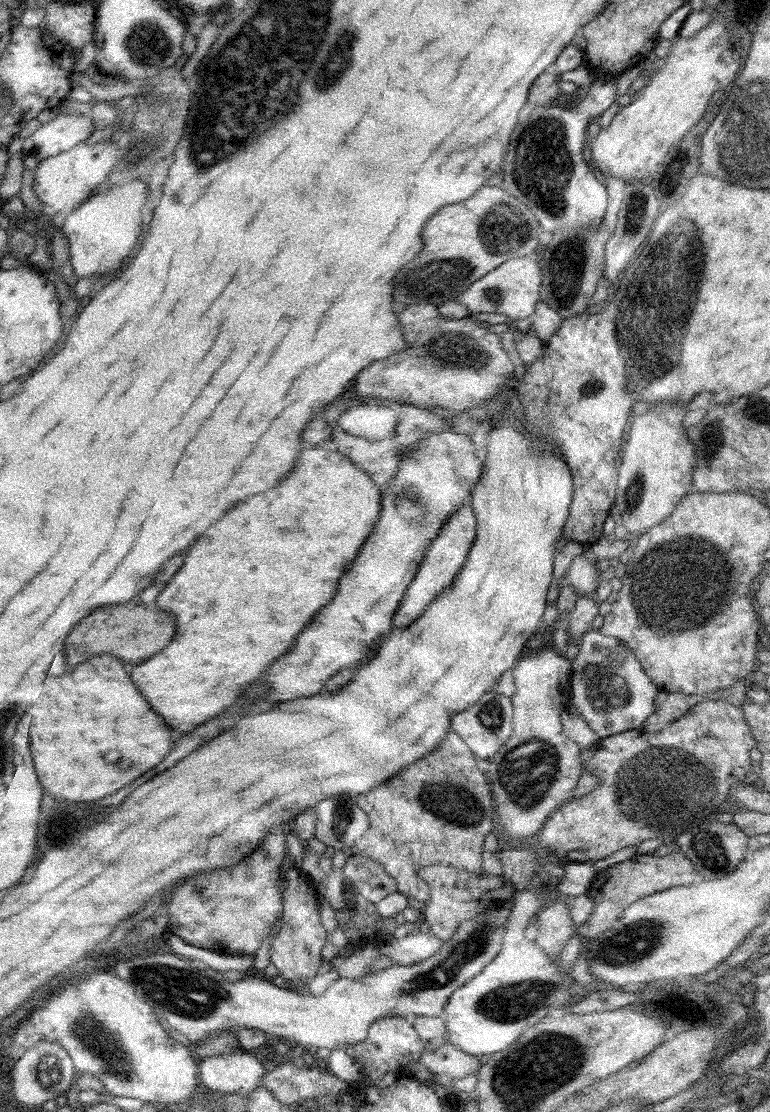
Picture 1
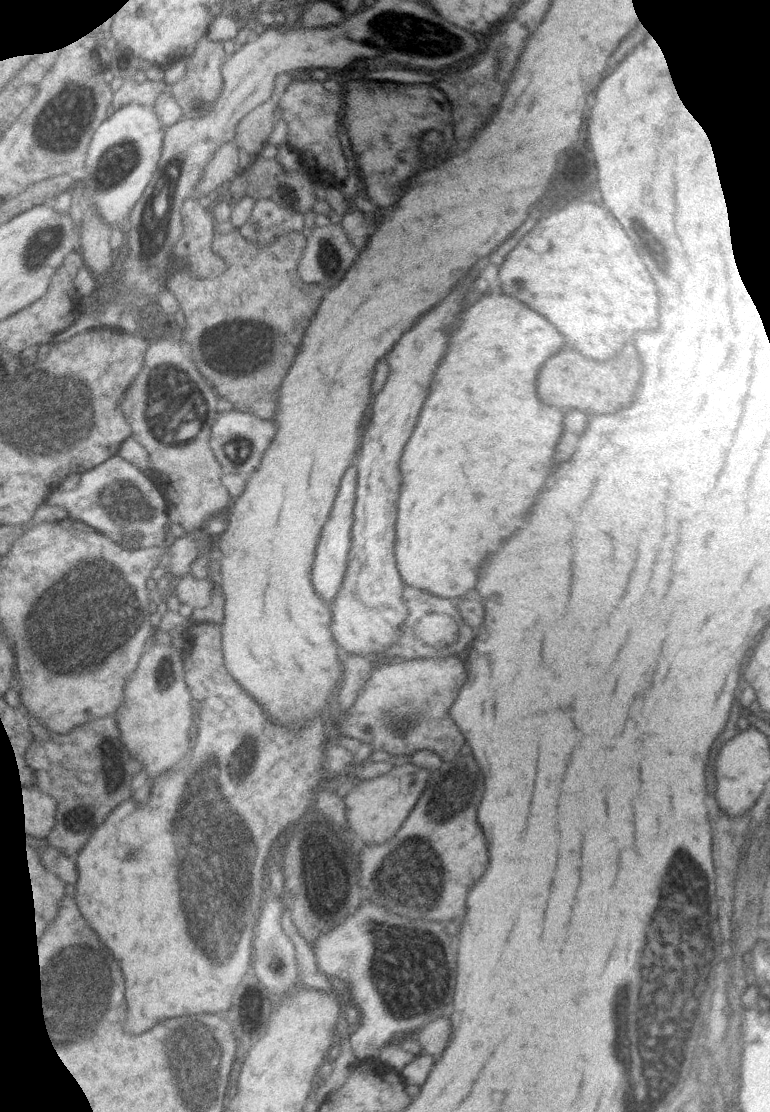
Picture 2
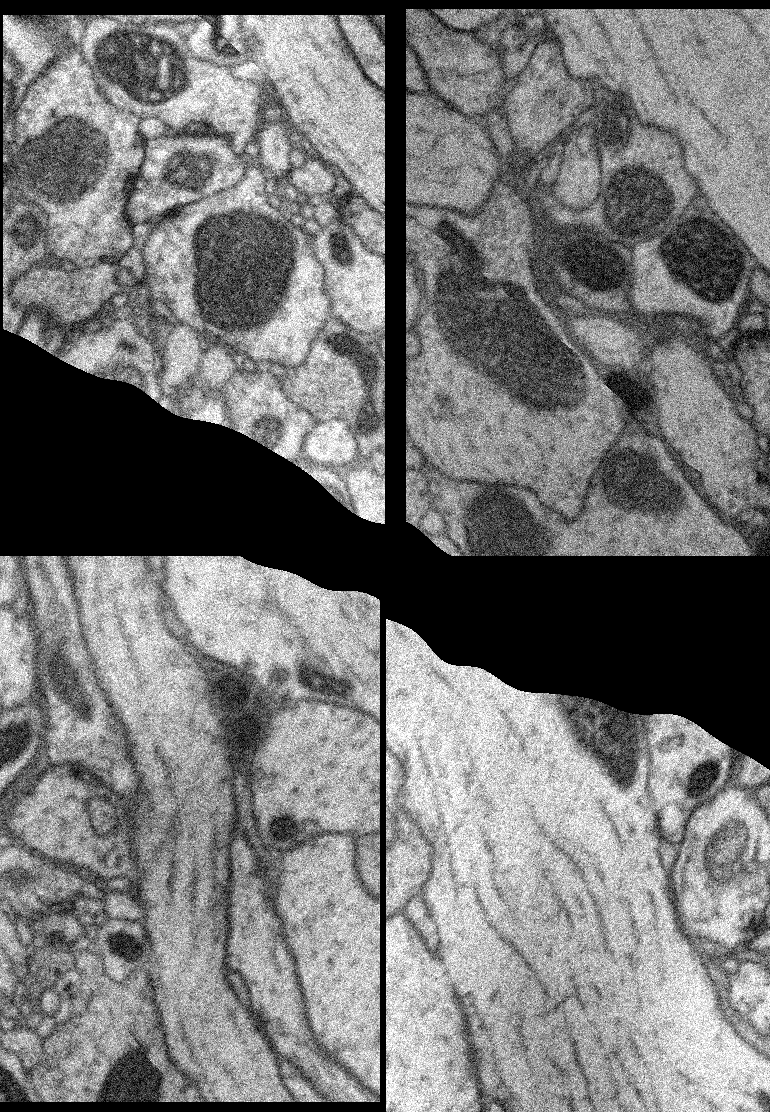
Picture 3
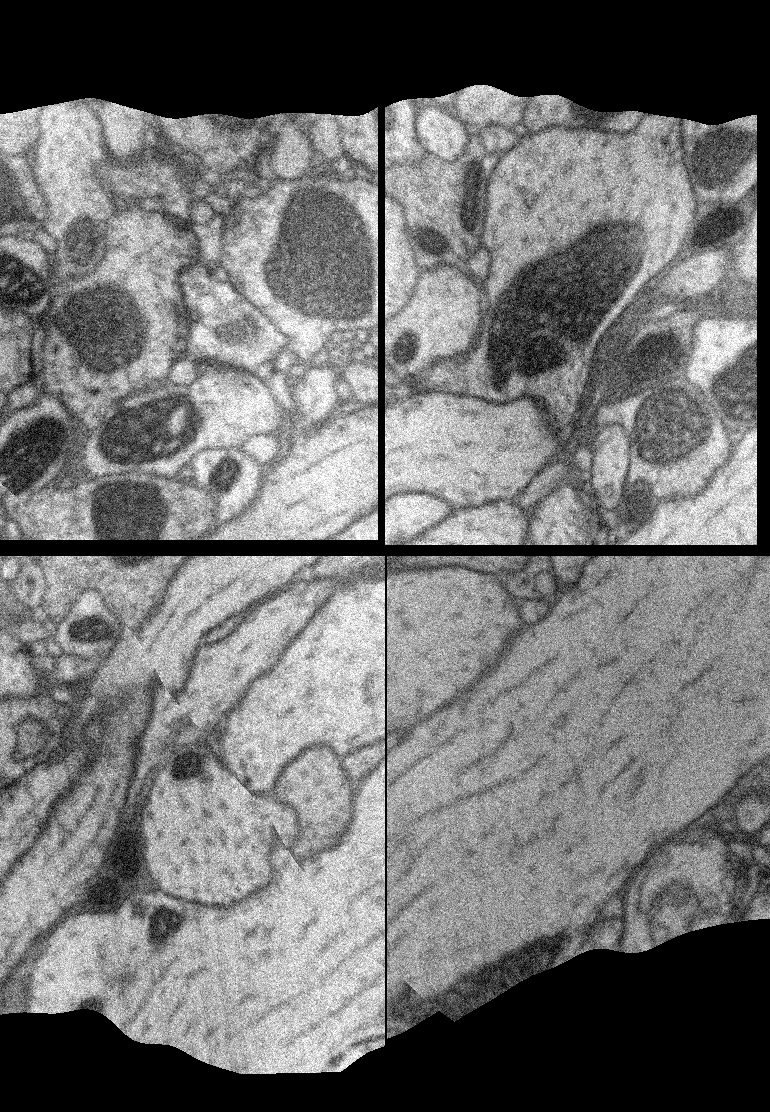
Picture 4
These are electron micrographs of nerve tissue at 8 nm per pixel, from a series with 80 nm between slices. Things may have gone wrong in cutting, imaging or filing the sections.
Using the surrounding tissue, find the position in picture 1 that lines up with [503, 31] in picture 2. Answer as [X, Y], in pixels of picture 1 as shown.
[93, 973]

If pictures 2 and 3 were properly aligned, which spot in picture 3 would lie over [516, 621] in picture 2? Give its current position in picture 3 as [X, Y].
[521, 1088]

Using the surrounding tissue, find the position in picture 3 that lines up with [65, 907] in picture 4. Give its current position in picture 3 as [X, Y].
[185, 657]

